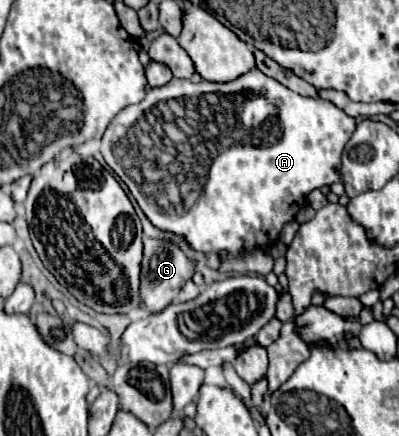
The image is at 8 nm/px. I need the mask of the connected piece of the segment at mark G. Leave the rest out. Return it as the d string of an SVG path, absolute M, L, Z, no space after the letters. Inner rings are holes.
M143 238L145 244L145 256L143 256L143 270L141 270L141 300L143 306L149 310L161 310L167 304L171 304L183 284L191 280L191 274L195 272L195 262L185 256L185 252L169 240L159 240L159 238Z

